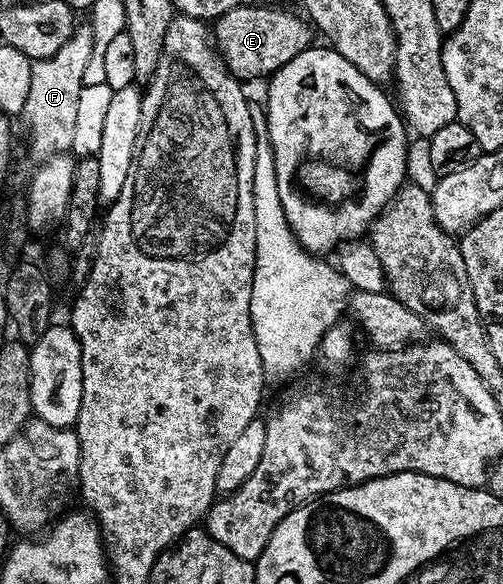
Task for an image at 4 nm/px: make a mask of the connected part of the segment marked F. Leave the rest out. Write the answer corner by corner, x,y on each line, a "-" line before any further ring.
80,24
54,56
33,61
30,92
26,96
22,118
28,121
28,126
32,129
32,154
37,160
71,151
79,92
84,87
82,74
93,51
92,29
88,24

